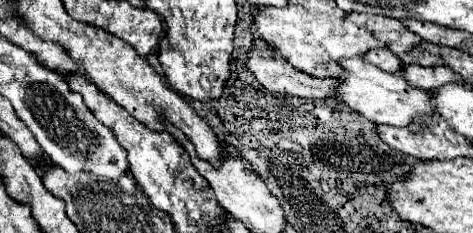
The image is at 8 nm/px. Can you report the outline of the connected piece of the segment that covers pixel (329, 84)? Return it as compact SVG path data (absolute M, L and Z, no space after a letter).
M253 40L253 50L247 56L247 68L274 94L329 100L331 88L335 86L333 78L315 78L305 72L295 72L291 64L279 60L279 56L275 56L275 52L271 52L271 48L261 40Z

